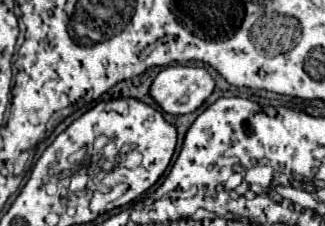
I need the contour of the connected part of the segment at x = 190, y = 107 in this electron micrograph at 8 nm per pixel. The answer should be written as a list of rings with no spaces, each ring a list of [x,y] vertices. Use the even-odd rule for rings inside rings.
[[[168,66],[150,88],[150,96],[168,114],[190,114],[214,92],[216,82],[202,66]]]

